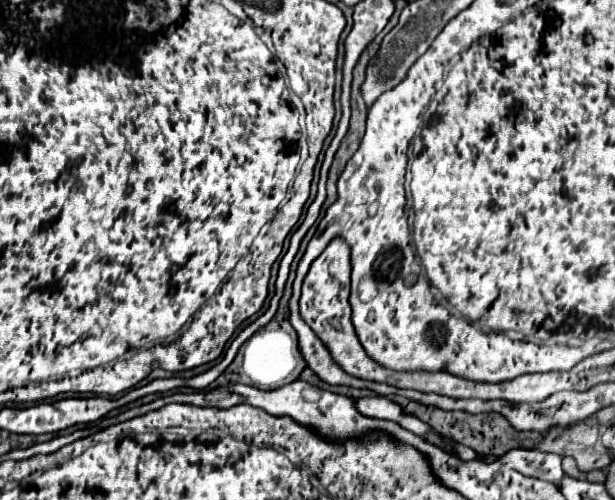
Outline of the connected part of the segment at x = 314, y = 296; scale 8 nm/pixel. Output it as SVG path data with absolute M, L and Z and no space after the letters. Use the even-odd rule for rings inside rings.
M338 238L338 240L332 240L326 246L326 250L312 262L312 266L304 278L302 294L298 300L300 316L314 330L314 334L320 338L320 342L328 348L332 360L336 364L340 364L340 368L344 368L348 374L352 374L356 378L392 384L396 388L406 388L406 382L400 380L400 374L386 370L380 364L376 364L374 360L370 360L366 356L364 348L358 344L354 326L350 322L348 296L350 296L350 248L342 238Z

